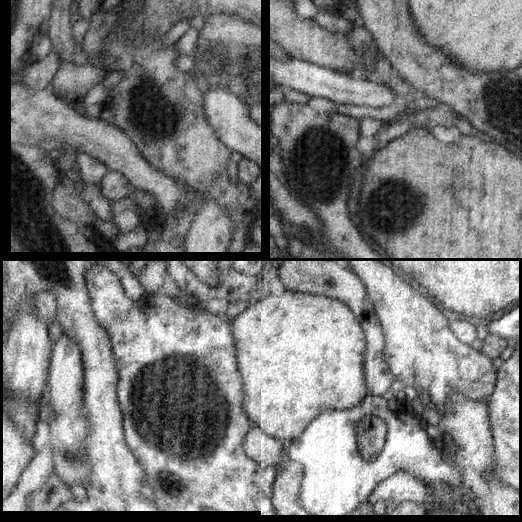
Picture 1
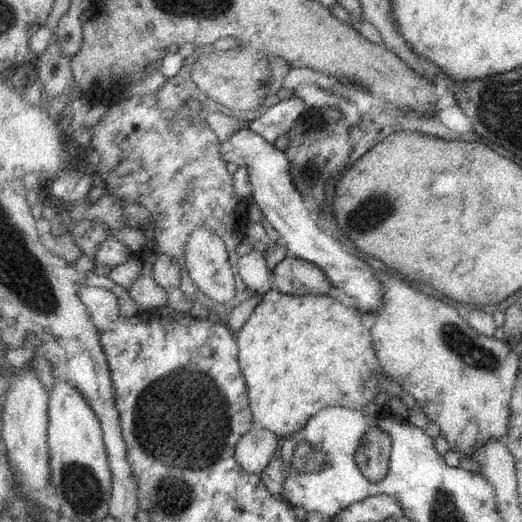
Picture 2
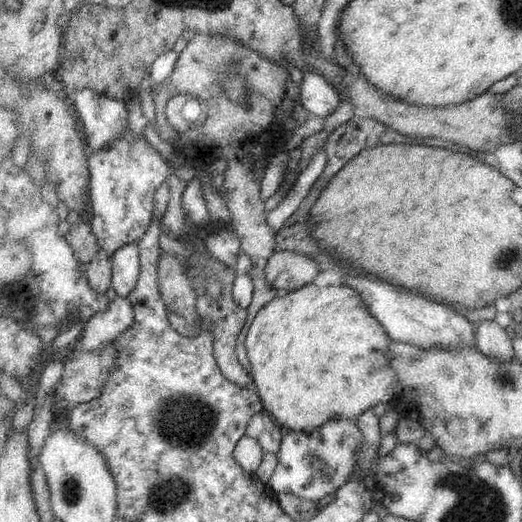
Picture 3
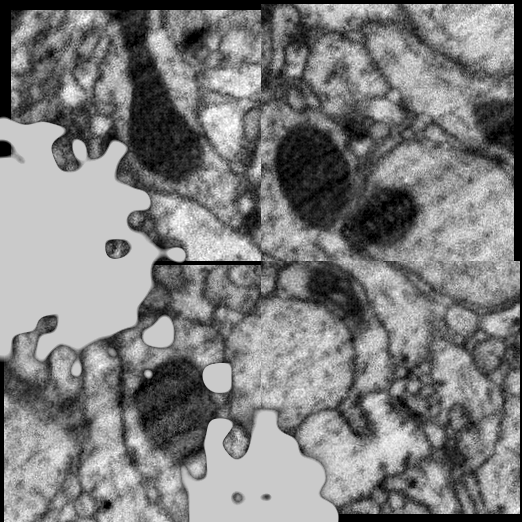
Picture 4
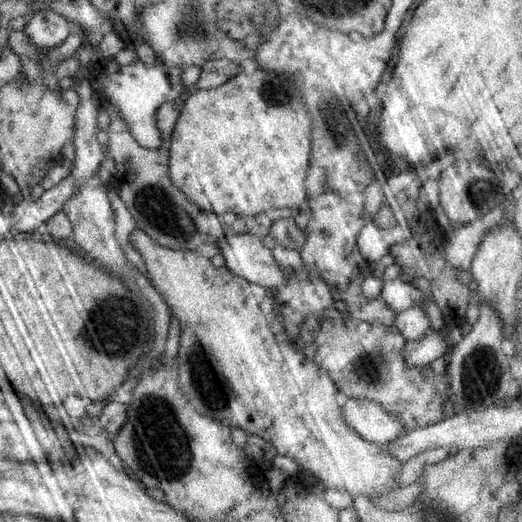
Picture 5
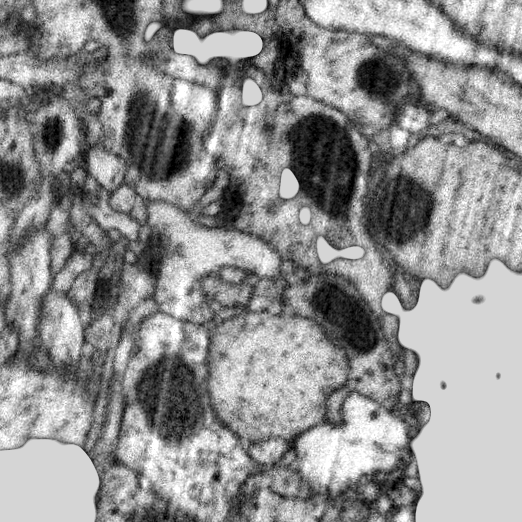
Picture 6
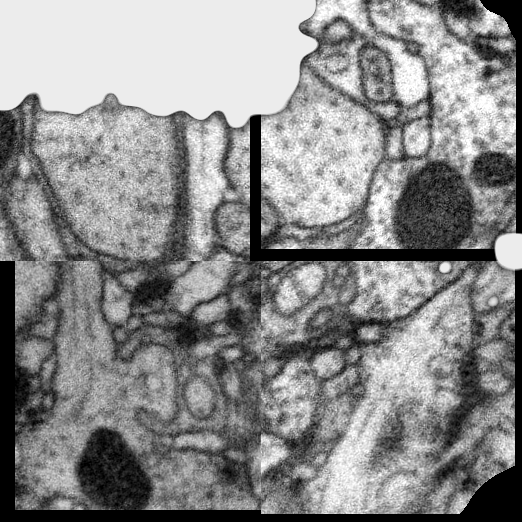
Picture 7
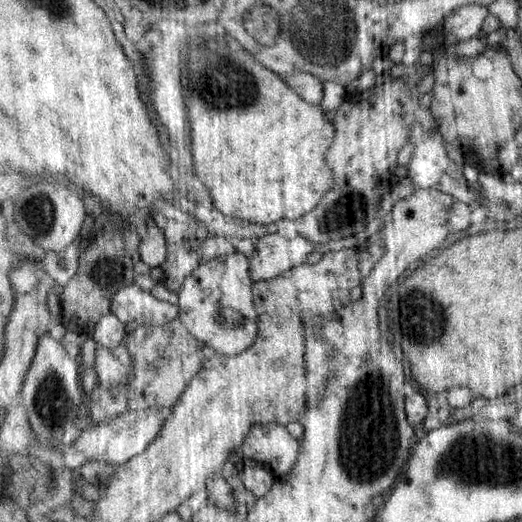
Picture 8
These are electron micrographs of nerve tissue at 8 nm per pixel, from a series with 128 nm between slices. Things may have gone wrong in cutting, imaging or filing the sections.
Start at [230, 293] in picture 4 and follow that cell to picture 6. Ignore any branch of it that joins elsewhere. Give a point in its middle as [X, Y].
[230, 295]

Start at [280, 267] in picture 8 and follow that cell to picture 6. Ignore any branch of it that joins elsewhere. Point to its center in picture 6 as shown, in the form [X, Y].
[188, 252]

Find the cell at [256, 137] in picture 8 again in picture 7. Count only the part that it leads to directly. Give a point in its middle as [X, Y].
[313, 154]

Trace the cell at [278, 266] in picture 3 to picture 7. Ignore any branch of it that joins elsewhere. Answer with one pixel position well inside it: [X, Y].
[243, 233]

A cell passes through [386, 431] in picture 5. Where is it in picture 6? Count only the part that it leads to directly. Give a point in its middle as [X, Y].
[203, 108]

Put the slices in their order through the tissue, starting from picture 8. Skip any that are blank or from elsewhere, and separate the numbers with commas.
8, 5, 6, 4, 1, 2, 7, 3

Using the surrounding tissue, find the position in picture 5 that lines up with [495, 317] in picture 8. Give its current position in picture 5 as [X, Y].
[26, 330]

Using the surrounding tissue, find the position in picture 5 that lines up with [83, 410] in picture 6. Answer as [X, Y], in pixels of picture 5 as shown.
[420, 94]

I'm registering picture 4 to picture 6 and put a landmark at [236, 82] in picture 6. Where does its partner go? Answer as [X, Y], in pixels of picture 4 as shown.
[246, 89]

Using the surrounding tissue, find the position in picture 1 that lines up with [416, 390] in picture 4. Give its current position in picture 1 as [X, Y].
[415, 393]

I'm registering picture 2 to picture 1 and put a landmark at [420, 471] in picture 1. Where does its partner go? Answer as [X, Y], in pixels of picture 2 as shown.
[429, 489]

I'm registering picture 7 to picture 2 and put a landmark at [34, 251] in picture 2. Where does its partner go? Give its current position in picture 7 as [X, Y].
[354, 435]

